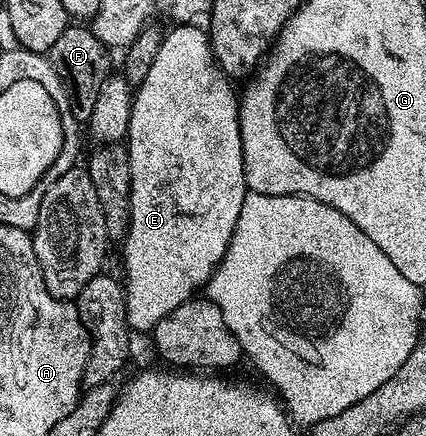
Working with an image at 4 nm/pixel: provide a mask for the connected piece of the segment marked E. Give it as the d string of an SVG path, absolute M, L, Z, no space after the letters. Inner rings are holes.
M174 24L169 27L162 35L162 43L160 44L160 52L156 52L156 60L152 60L152 69L148 71L148 76L144 76L142 83L133 91L132 94L132 112L130 113L130 132L128 135L128 149L130 152L130 171L132 172L132 184L130 185L130 223L126 226L126 236L121 239L122 246L122 266L126 269L126 278L124 277L124 289L126 291L126 323L129 324L131 331L146 330L153 331L156 324L160 324L160 320L164 320L164 316L168 316L168 312L176 312L176 308L180 308L180 304L190 301L205 287L214 275L214 269L220 264L220 260L224 256L224 252L228 248L228 244L232 240L232 232L236 228L236 220L240 220L240 208L244 208L244 200L248 193L246 188L246 173L244 172L244 152L242 151L242 141L240 140L240 120L238 119L238 100L239 95L236 93L236 86L222 69L218 67L218 62L214 58L214 53L210 47L210 36L205 29L202 30L198 24Z

